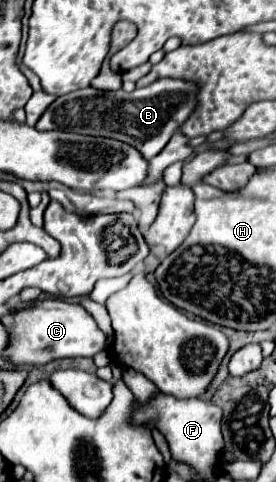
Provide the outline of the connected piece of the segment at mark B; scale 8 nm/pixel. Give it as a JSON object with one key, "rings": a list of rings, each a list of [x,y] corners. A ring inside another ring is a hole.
{"rings":[[[159,78],[145,88],[135,88],[133,92],[115,90],[105,92],[97,88],[83,88],[77,92],[69,92],[65,96],[57,96],[49,110],[37,122],[37,130],[73,130],[77,134],[89,136],[107,136],[135,146],[143,158],[151,160],[157,156],[175,130],[189,118],[189,114],[197,108],[197,92],[199,86],[191,80],[177,78]]]}

